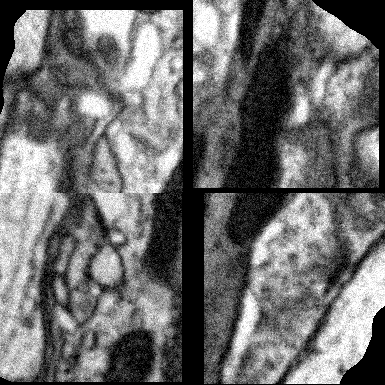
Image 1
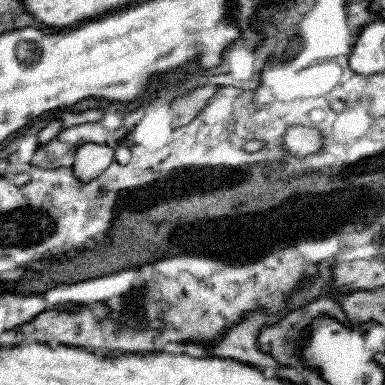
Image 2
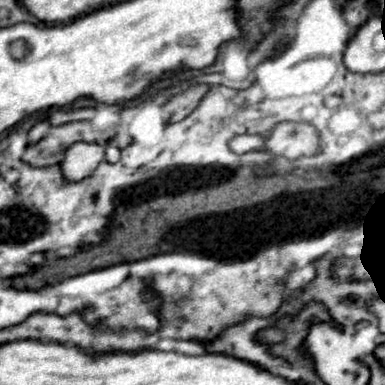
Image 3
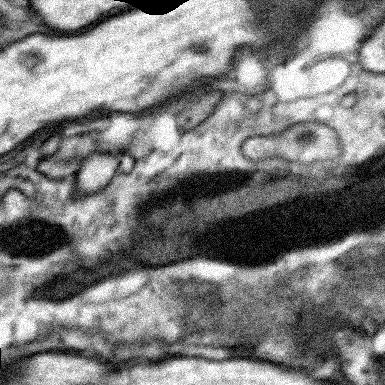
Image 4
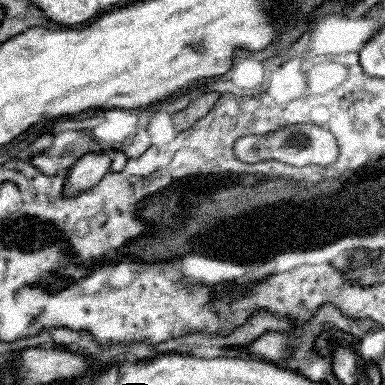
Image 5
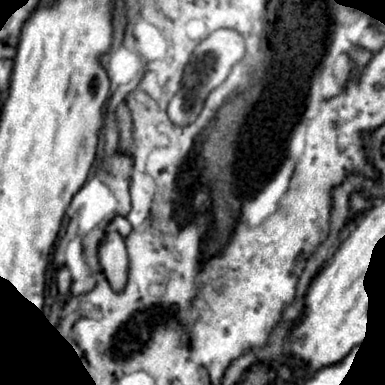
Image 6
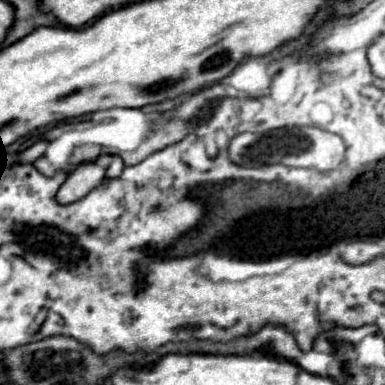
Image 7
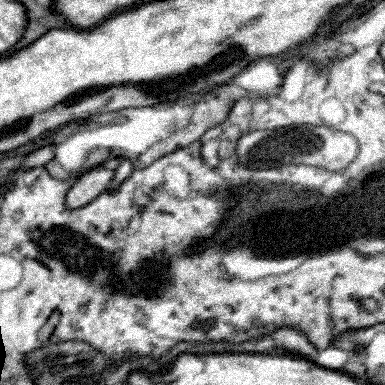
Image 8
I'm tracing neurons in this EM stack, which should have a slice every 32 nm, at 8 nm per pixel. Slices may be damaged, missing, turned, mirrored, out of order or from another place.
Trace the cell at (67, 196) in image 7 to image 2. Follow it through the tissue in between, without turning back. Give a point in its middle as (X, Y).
(91, 161)

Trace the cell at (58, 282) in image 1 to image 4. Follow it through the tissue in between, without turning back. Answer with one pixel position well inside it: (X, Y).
(53, 145)

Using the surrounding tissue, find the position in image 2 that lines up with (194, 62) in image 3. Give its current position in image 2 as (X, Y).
(203, 65)

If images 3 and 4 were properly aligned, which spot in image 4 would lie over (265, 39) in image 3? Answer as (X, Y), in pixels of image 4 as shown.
(277, 41)

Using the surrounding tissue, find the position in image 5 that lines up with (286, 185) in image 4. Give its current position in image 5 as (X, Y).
(279, 186)

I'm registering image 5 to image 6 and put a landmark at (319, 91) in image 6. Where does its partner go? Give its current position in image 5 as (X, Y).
(339, 251)

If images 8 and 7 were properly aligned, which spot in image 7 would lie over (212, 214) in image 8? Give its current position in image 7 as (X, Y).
(201, 215)

